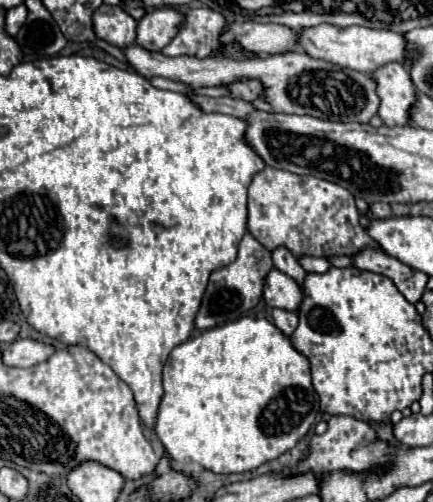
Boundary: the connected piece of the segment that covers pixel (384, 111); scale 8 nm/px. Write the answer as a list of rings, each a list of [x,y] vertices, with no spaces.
[[[388,63],[374,71],[372,75],[378,81],[380,109],[378,117],[386,127],[404,127],[414,125],[410,109],[416,103],[416,87],[408,75],[408,69],[400,63]]]

